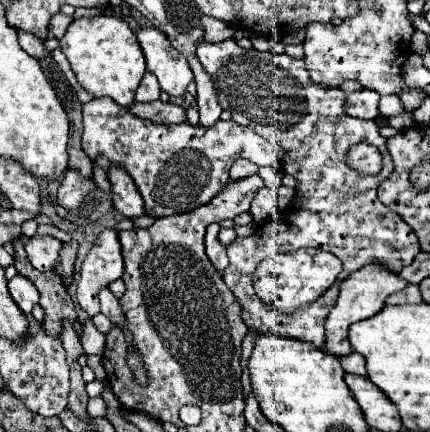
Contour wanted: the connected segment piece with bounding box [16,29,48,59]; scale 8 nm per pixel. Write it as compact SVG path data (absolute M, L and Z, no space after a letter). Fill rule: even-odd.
M16 29L16 33L18 33L18 41L20 41L20 47L28 53L28 55L32 55L32 57L36 57L36 59L40 59L40 57L46 57L48 55L48 51L44 49L44 45L42 45L42 39L38 39L36 35L32 35L32 33L26 33L26 31L18 31Z

